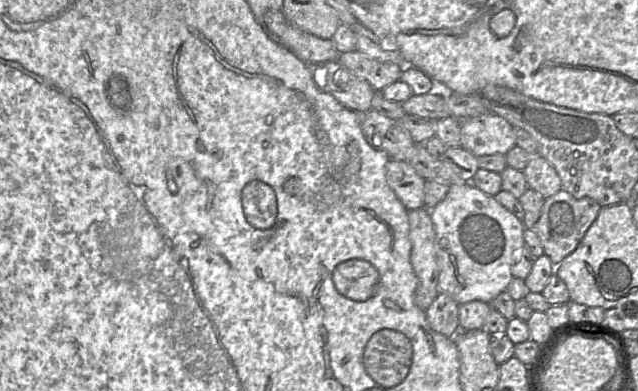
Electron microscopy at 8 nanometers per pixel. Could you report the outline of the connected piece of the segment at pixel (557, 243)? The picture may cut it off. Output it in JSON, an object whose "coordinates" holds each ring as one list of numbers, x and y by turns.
{"coordinates":[[563,189,544,199,541,215,534,225,546,256,554,266,559,265,579,245,586,232,596,220,601,206,590,198,575,198]]}

